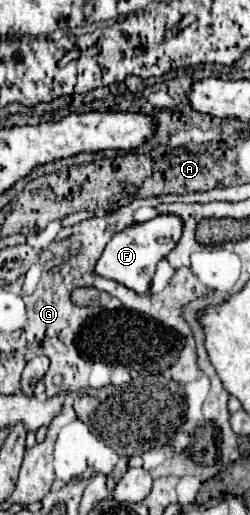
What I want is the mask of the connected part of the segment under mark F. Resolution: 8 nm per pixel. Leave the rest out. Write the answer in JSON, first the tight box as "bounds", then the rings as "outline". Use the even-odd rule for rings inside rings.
{"bounds":[96,214,182,296],"outline":[[[160,214],[144,224],[128,226],[122,232],[114,234],[114,238],[106,244],[96,264],[96,274],[134,290],[138,296],[144,296],[154,278],[156,264],[164,256],[168,256],[170,250],[174,250],[174,246],[180,240],[180,234],[182,234],[182,220],[178,216],[168,216],[168,214]]]}

